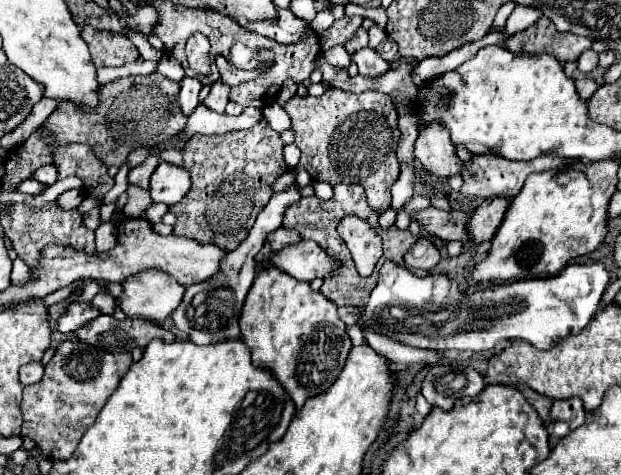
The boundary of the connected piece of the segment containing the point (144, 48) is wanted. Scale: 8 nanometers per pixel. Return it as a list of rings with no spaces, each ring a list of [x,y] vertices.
[[[129,30],[126,37],[136,46],[144,60],[159,61],[162,58],[163,52],[152,47],[144,34]]]

